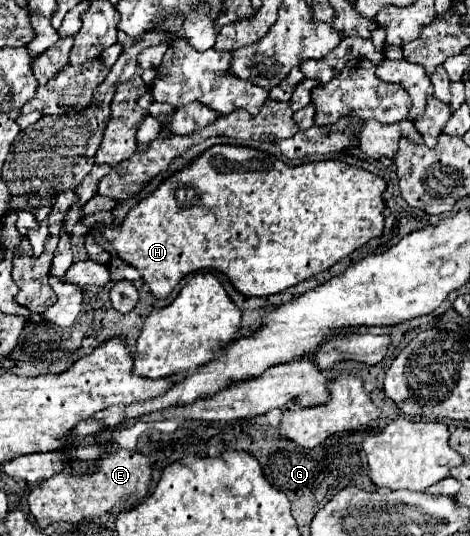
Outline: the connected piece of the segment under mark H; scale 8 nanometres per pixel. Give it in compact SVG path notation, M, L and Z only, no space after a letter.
M213 145L139 201L111 239L109 229L103 229L101 235L125 263L141 273L155 297L165 299L185 275L201 269L223 271L235 289L247 297L267 297L327 271L369 239L379 237L383 233L383 191L385 181L379 175L343 161L317 161L293 167L261 149Z

